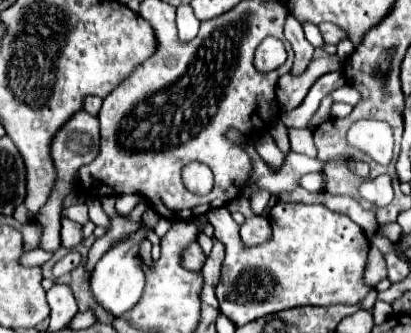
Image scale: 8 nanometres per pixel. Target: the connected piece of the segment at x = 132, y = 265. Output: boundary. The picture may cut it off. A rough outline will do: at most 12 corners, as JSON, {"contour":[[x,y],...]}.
{"contour":[[147,223],[109,247],[91,277],[93,295],[115,317],[143,293],[139,247]]}

